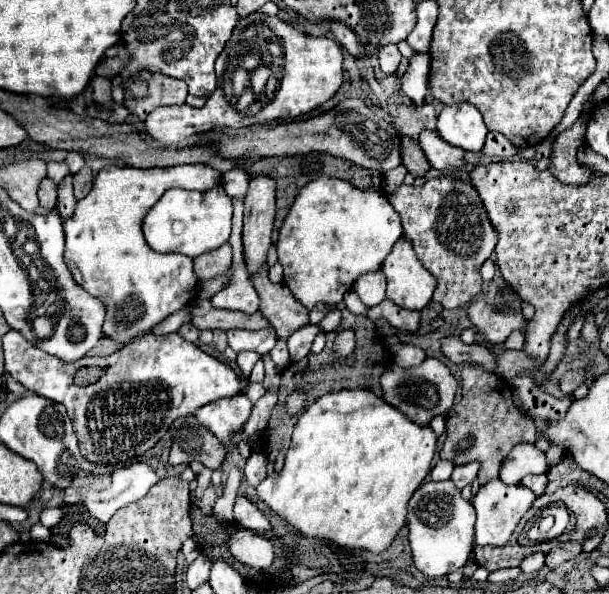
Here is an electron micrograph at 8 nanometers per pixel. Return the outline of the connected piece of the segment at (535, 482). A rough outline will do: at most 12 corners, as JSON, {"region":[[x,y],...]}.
{"region":[[528,475],[522,485],[538,497],[544,493],[548,479],[542,475]]}

